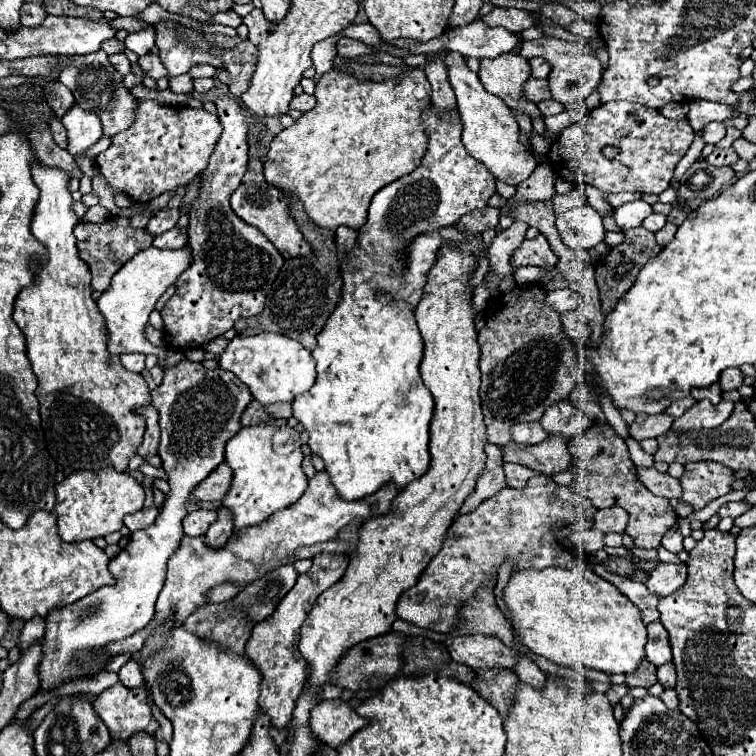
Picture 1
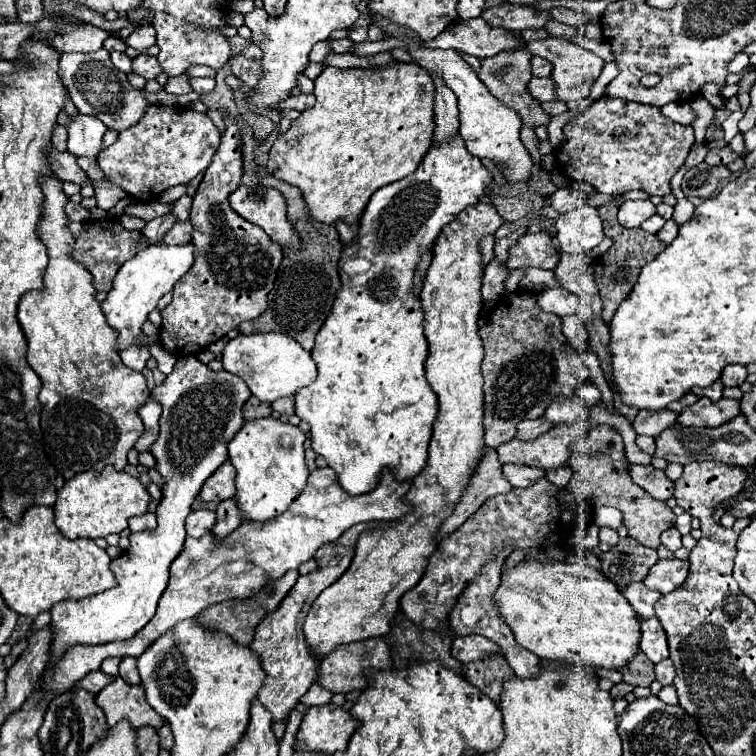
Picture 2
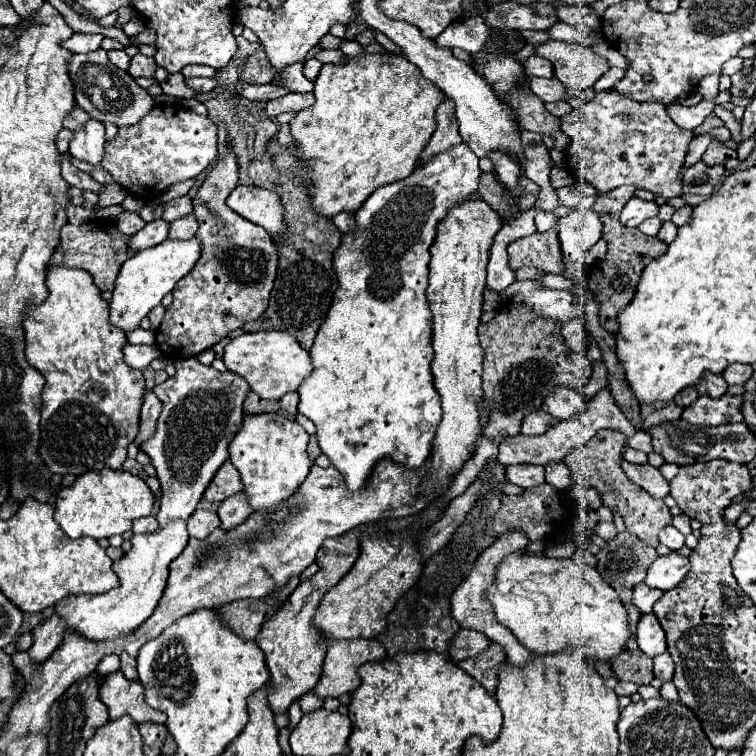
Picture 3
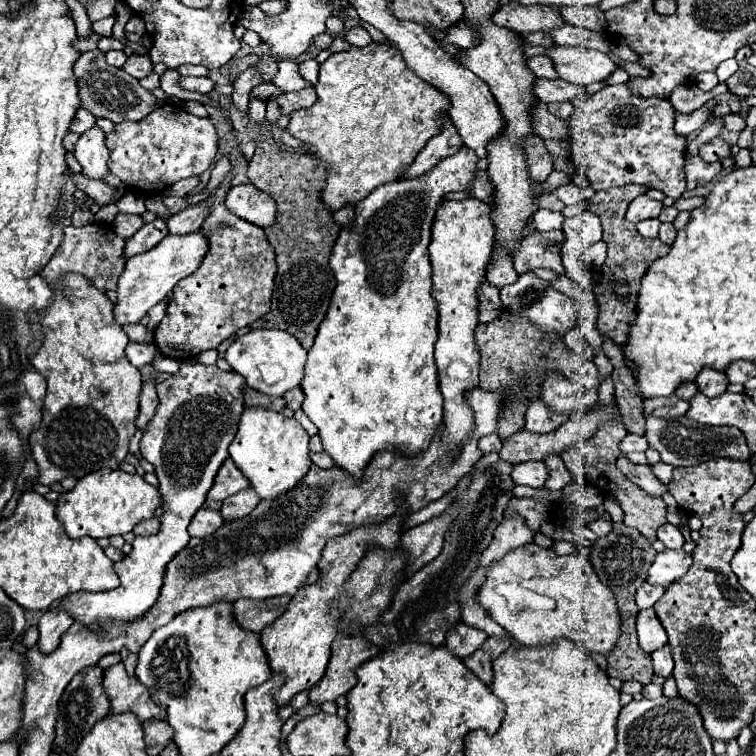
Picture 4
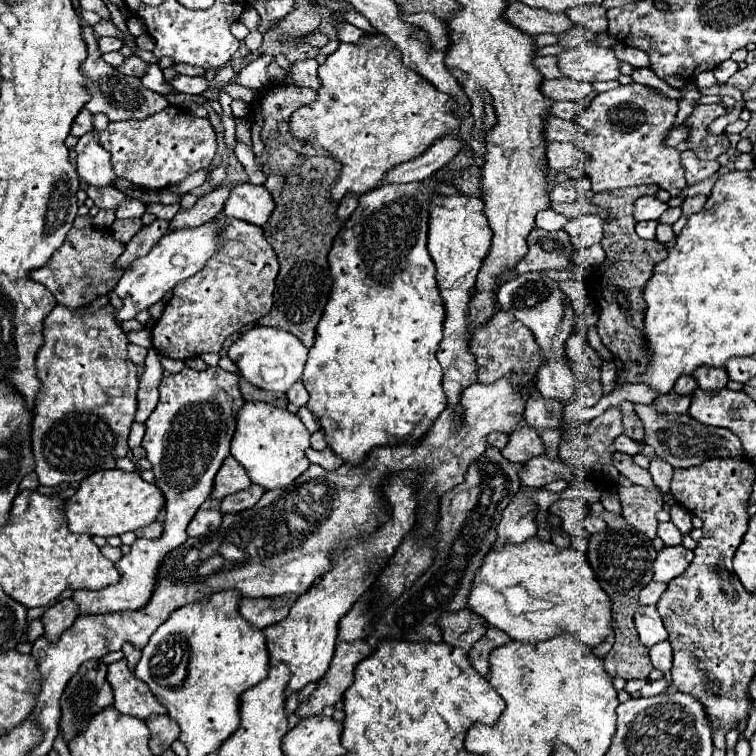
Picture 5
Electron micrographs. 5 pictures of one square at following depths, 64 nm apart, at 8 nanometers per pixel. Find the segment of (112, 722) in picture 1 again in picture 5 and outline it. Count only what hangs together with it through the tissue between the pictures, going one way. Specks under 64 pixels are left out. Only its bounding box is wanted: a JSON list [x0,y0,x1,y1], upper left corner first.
[108,658,166,720]

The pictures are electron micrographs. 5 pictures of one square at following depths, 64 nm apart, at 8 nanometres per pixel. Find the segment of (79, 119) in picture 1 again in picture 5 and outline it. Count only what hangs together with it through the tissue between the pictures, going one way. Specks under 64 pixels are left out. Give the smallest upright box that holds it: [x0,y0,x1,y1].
[74,132,116,188]

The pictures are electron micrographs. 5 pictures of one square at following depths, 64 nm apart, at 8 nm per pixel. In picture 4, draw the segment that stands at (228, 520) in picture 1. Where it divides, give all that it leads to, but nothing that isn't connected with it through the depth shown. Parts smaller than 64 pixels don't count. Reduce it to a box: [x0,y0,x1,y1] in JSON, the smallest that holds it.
[222,488,260,520]

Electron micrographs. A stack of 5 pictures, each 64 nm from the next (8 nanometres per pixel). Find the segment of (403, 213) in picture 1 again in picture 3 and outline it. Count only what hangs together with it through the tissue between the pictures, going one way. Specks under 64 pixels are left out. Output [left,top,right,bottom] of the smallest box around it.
[298,142,480,490]

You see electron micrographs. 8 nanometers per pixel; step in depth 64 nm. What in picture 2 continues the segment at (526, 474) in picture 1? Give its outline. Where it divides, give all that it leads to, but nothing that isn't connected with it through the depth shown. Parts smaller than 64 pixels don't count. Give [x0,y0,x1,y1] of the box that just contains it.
[502,464,544,488]

